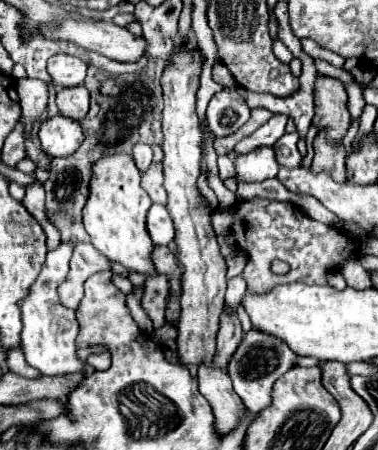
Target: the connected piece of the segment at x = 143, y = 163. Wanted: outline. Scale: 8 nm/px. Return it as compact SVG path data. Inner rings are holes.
M136 145L132 157L134 157L134 163L138 165L138 171L146 173L152 163L152 149L148 145Z

